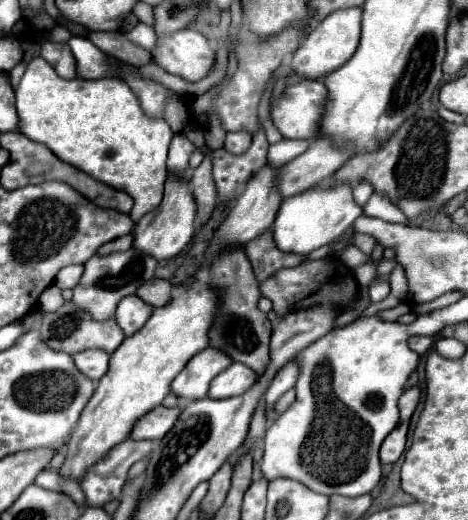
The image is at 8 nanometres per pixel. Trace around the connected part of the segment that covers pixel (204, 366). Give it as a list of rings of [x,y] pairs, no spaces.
[[[207,347],[199,351],[173,379],[171,383],[173,393],[179,395],[181,401],[203,399],[207,395],[211,379],[223,373],[231,363],[233,359],[227,359],[227,355],[223,355],[223,351],[215,351],[215,347]]]

